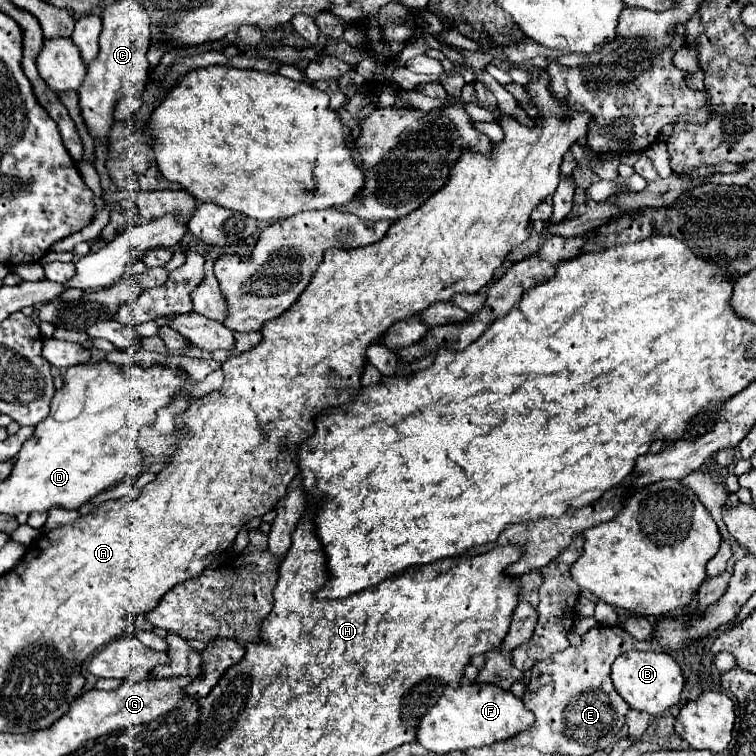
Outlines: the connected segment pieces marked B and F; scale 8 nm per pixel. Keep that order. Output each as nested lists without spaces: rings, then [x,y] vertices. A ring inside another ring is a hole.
[[[629,650],[621,654],[611,668],[611,678],[615,684],[615,690],[619,696],[633,708],[651,716],[659,716],[667,708],[679,704],[681,700],[681,690],[685,684],[683,670],[681,666],[667,654],[659,650],[649,650],[649,652],[637,652]]]
[[[461,684],[459,688],[445,690],[437,704],[421,718],[417,742],[435,754],[447,754],[451,750],[465,752],[467,748],[491,746],[493,742],[507,740],[531,726],[533,714],[513,692],[495,684]]]

